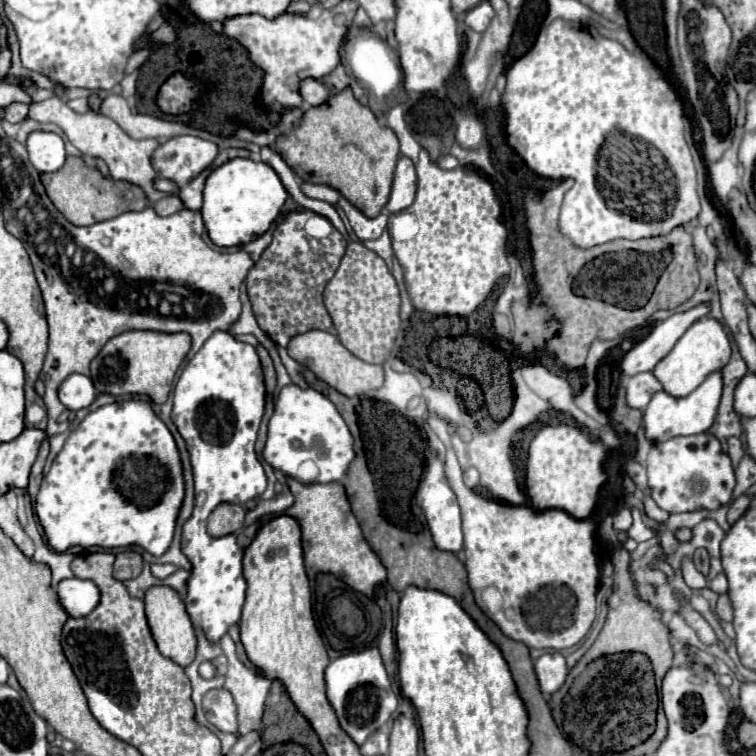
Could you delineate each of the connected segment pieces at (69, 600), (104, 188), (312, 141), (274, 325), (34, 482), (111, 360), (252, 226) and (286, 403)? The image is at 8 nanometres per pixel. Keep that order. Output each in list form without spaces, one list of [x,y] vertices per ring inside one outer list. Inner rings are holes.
[[[77,577],[63,579],[57,587],[61,605],[71,617],[89,615],[99,603],[99,587],[93,581],[83,581]]]
[[[67,157],[63,169],[55,173],[43,173],[41,181],[53,205],[73,225],[93,225],[127,211],[141,211],[149,205],[139,187],[125,181],[107,181],[97,169],[89,169],[81,157]]]
[[[351,87],[333,93],[327,105],[307,109],[289,135],[277,137],[275,149],[303,181],[335,187],[367,217],[379,215],[389,201],[399,141],[391,129],[379,125],[369,107],[353,97]]]
[[[289,211],[275,227],[271,245],[261,253],[261,259],[247,273],[247,293],[253,313],[261,329],[279,345],[287,343],[309,329],[327,331],[333,321],[323,305],[323,289],[335,275],[347,247],[347,239],[333,229],[325,239],[315,239],[305,233],[305,221],[311,211]]]
[[[45,439],[39,447],[39,455],[37,455],[37,461],[35,465],[31,467],[31,475],[29,475],[29,487],[27,487],[27,493],[31,497],[31,501],[35,502],[37,497],[37,491],[39,491],[39,485],[41,485],[41,471],[43,471],[43,465],[45,465],[45,459],[47,459],[47,453],[49,453],[49,441]]]
[[[125,331],[111,337],[99,355],[91,361],[91,379],[101,393],[149,395],[155,403],[165,403],[173,389],[181,361],[191,349],[189,333]]]
[[[231,159],[217,167],[205,181],[203,189],[203,223],[211,241],[219,247],[241,247],[261,237],[279,217],[289,193],[279,175],[263,161]]]
[[[289,383],[277,395],[261,457],[275,471],[290,475],[301,483],[331,483],[343,479],[353,461],[353,437],[337,407],[323,393]]]

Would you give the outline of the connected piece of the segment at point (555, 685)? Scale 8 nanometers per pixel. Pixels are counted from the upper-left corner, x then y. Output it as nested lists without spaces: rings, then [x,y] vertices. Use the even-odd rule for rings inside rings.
[[[545,653],[535,661],[535,673],[545,697],[553,695],[567,679],[567,665],[561,653]]]

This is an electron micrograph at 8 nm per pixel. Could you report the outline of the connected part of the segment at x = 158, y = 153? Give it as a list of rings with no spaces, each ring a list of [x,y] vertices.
[[[179,135],[161,143],[151,155],[151,165],[157,177],[177,183],[177,187],[187,185],[217,157],[217,145],[213,141]]]

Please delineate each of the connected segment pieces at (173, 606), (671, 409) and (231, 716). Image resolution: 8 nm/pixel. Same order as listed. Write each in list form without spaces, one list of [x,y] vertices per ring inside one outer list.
[[[159,585],[159,587],[147,589],[143,601],[145,601],[145,611],[147,611],[149,625],[151,625],[151,633],[153,633],[153,637],[155,637],[155,643],[159,645],[159,651],[161,651],[165,657],[171,657],[177,665],[187,667],[187,665],[195,659],[197,639],[195,639],[193,623],[191,623],[191,619],[187,617],[187,609],[185,609],[185,605],[183,605],[181,595],[179,595],[175,589],[171,589],[171,587]]]
[[[715,371],[695,391],[691,391],[685,397],[673,397],[665,391],[655,393],[655,397],[651,399],[651,403],[647,405],[643,413],[643,427],[645,427],[647,439],[667,441],[677,435],[697,435],[697,433],[709,431],[717,415],[717,405],[721,401],[721,389],[723,389],[721,371]]]
[[[213,691],[203,699],[207,721],[223,733],[237,733],[237,709],[229,691]]]

